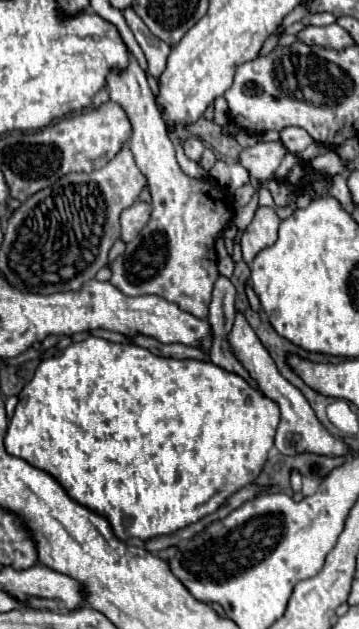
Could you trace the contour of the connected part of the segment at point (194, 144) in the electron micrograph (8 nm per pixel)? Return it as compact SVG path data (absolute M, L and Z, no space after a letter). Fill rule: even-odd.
M195 136L187 138L187 140L183 142L183 148L185 148L185 154L187 154L191 160L195 160L195 162L199 162L199 158L201 158L201 154L203 154L203 150L205 150L203 142L201 142L199 138L195 138Z

